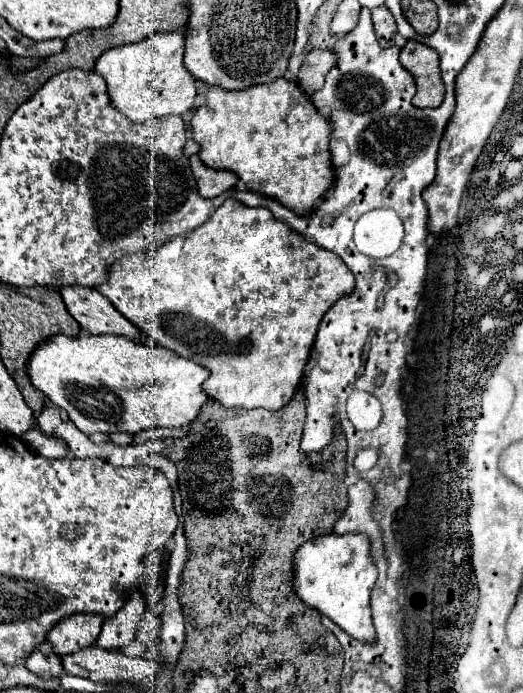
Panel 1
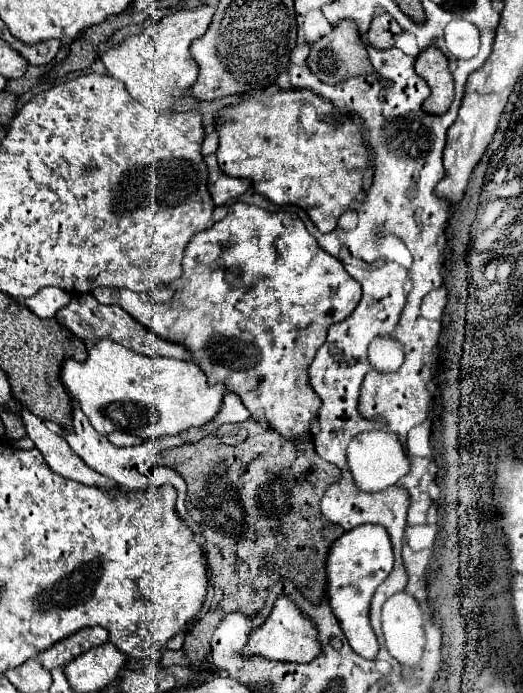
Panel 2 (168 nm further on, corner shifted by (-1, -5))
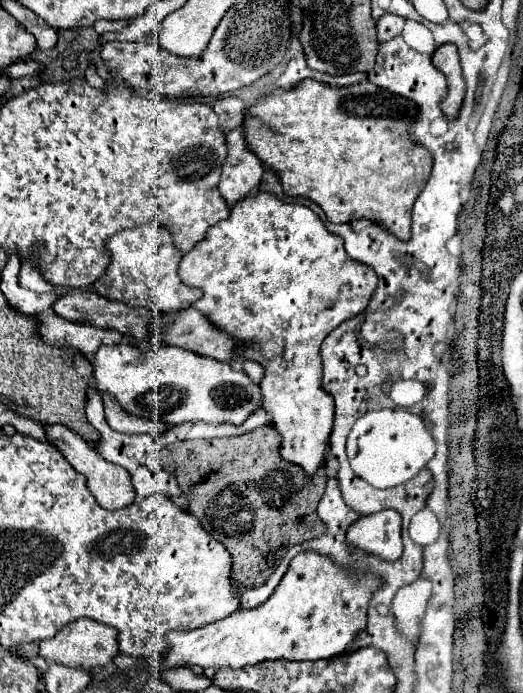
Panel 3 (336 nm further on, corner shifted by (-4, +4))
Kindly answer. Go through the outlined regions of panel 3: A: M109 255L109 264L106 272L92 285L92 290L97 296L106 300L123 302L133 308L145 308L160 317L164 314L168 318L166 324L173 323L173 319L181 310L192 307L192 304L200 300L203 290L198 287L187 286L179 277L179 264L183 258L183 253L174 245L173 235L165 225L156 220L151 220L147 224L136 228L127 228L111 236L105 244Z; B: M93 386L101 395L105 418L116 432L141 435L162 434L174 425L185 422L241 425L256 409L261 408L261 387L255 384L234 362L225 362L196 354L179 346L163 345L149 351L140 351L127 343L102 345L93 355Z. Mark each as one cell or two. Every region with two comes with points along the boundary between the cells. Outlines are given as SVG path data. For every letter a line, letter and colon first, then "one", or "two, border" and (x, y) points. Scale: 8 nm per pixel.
A: one
B: two, border (100, 394), (102, 392), (110, 393), (122, 408), (134, 416), (164, 421), (171, 426)

